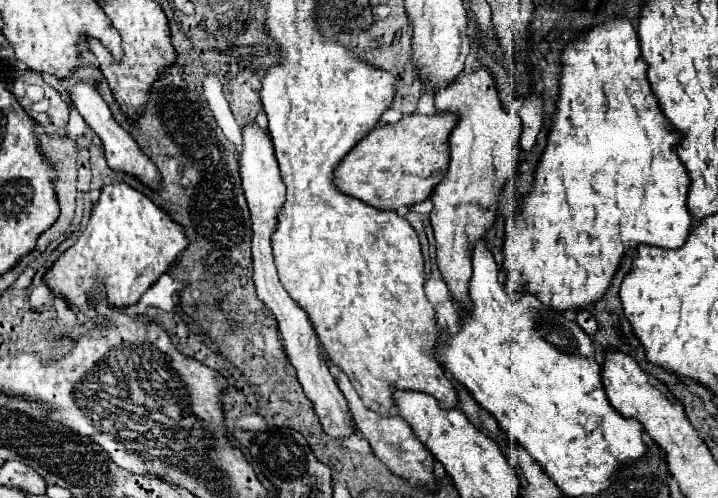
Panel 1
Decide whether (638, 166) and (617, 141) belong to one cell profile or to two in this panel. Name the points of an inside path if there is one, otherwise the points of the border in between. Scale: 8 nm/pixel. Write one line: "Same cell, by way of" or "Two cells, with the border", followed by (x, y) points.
Same cell, by way of (643, 161)

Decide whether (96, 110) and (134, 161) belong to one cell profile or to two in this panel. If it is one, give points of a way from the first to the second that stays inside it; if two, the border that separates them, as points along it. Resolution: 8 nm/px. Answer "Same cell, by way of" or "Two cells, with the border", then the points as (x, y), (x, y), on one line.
Same cell, by way of (97, 125)

